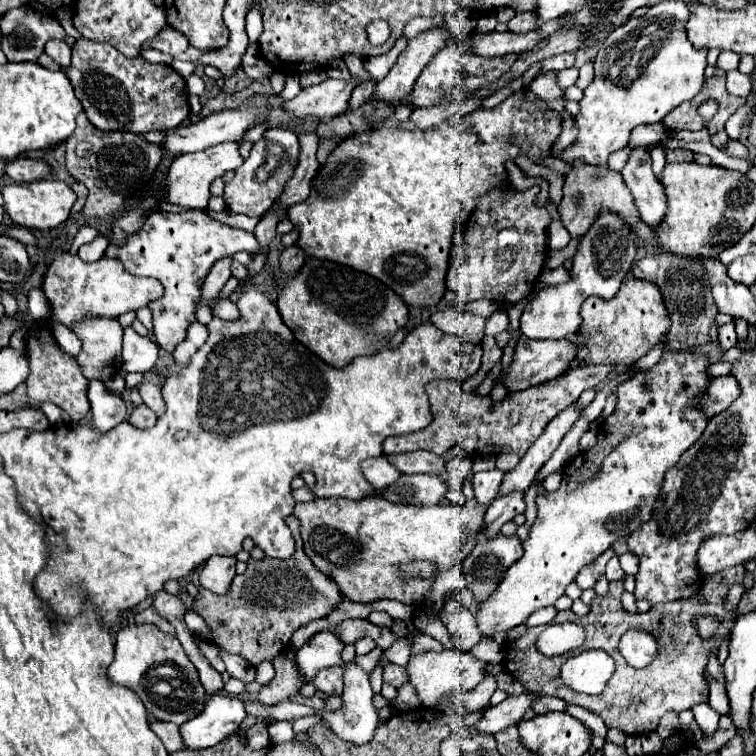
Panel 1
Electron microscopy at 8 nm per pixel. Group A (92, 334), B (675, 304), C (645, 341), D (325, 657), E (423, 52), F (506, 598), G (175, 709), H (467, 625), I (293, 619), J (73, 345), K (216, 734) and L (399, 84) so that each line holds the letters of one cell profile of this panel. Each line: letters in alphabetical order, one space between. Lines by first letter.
A
B
C
D
E L
F
G
H
I
J
K

